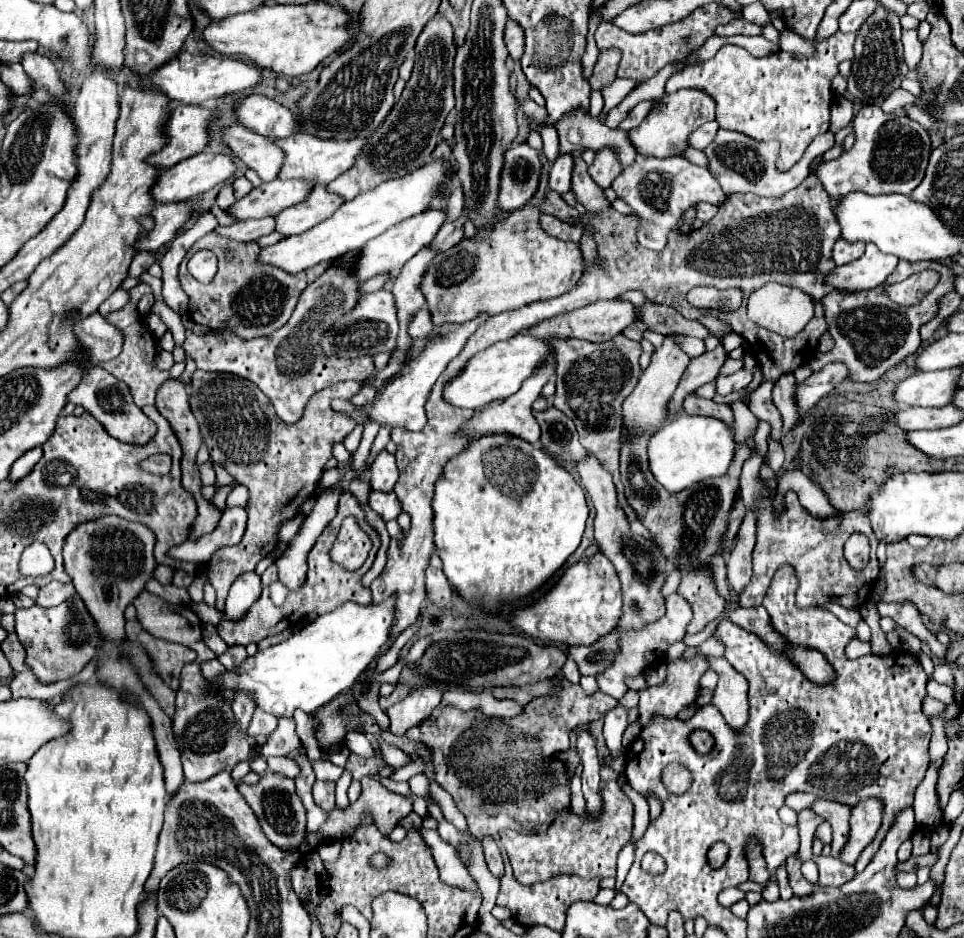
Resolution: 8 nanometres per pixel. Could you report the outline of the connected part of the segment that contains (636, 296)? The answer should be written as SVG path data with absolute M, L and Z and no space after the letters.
M629 291L621 299L631 301L637 311L637 317L647 325L647 329L657 331L661 335L683 333L683 335L691 335L697 339L707 339L709 335L713 335L699 321L689 321L685 317L679 317L679 313L675 309L671 309L669 305L657 305L651 301L647 303L647 299L641 291Z

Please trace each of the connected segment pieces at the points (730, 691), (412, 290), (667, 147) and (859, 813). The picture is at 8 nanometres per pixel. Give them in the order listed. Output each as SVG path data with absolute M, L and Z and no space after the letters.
M707 657L707 661L709 669L713 669L721 677L711 705L715 705L721 711L721 715L733 729L741 729L749 717L747 679L739 671L735 671L725 657Z
M427 245L427 249L421 249L415 257L411 257L411 261L407 261L407 265L403 265L401 273L391 283L391 293L397 303L397 319L399 319L399 327L401 327L397 349L407 349L411 345L411 337L407 333L411 315L419 307L425 307L425 299L421 297L421 291L417 289L417 281L421 281L421 277L425 273L423 269L427 269L431 255L437 255L437 251Z
M683 89L673 95L665 95L663 103L657 107L659 109L653 109L649 117L629 133L631 141L637 147L637 153L655 157L679 155L679 151L683 151L689 145L689 133L695 131L699 125L715 119L715 99L711 99L709 93L703 93L701 89Z
M869 797L867 801L861 801L851 811L851 835L841 851L841 861L853 865L859 857L859 853L867 847L867 843L873 841L877 829L881 827L883 817L883 803L877 801L879 797Z

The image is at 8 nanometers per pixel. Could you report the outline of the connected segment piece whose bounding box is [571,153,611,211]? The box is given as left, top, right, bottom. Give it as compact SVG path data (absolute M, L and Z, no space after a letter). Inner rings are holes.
M575 153L573 157L577 159L577 165L573 169L571 189L575 193L577 203L581 203L587 211L605 211L605 209L609 209L611 203L607 203L607 199L603 195L603 189L599 189L599 185L595 185L595 181L587 173L587 163L583 159L579 159L579 153Z

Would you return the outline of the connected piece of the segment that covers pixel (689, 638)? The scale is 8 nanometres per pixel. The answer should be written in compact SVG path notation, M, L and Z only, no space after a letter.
M717 621L709 623L707 629L701 631L701 633L697 633L697 635L685 635L685 637L683 637L683 643L685 643L687 647L697 647L697 645L701 645L701 641L705 641L705 639L711 635L711 631L713 631L715 625L717 625Z

